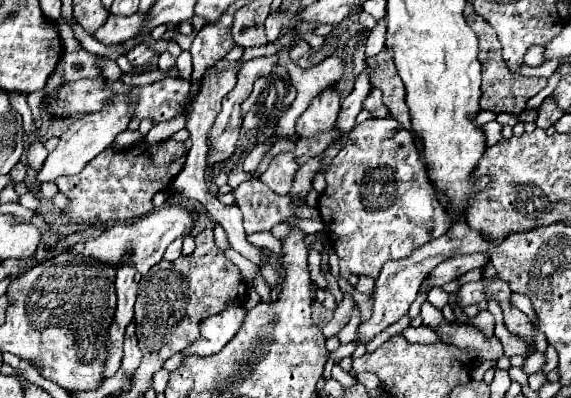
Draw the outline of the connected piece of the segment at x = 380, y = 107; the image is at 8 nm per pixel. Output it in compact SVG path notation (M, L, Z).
M371 88L371 92L369 92L363 108L369 112L369 116L377 116L377 118L389 118L391 116L391 112L381 102L381 92L377 88Z

